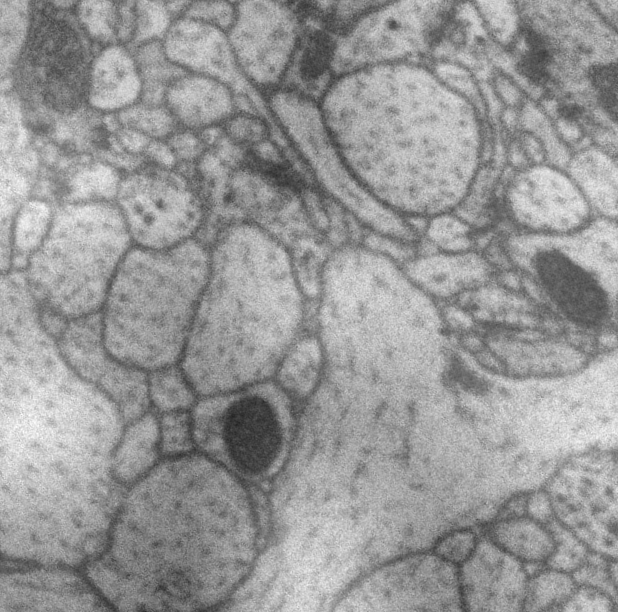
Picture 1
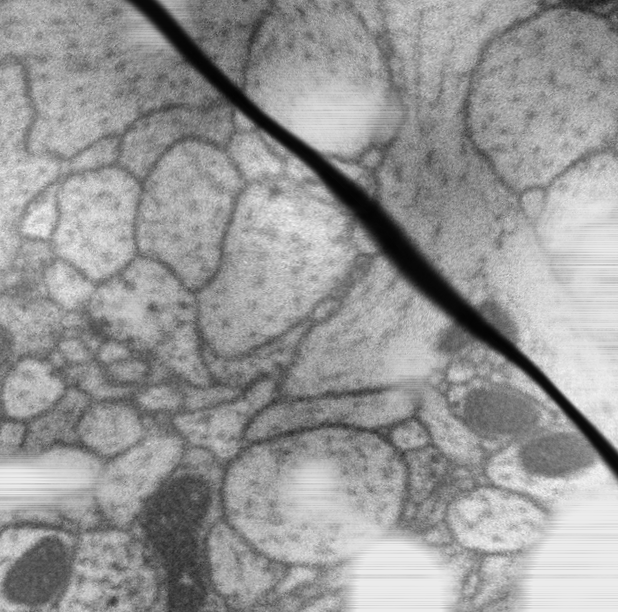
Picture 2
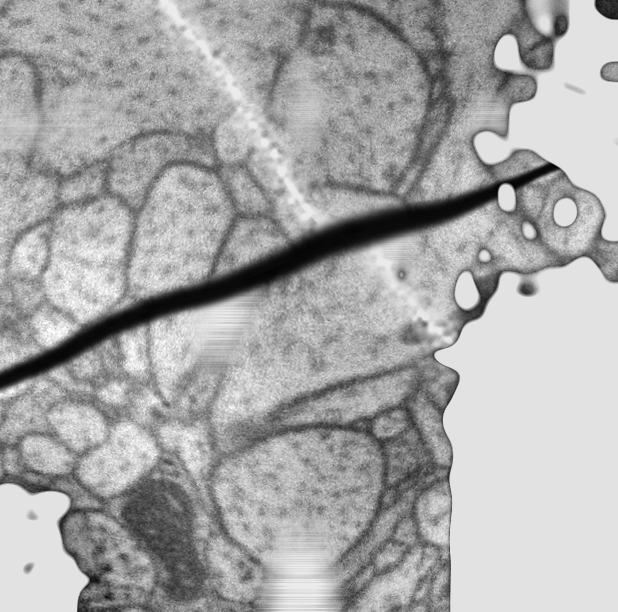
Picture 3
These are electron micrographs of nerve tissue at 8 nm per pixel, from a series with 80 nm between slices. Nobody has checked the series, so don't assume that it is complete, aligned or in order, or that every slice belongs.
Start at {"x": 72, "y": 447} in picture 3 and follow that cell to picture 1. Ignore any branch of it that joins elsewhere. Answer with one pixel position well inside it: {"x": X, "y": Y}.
{"x": 197, "y": 100}

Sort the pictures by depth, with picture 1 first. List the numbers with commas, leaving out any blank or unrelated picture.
1, 2, 3

